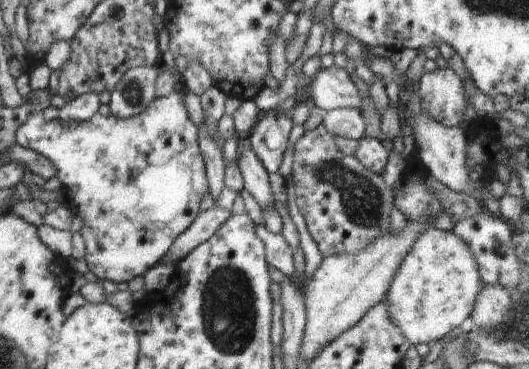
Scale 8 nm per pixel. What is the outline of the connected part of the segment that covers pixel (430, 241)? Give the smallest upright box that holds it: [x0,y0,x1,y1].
[386,227,483,345]

